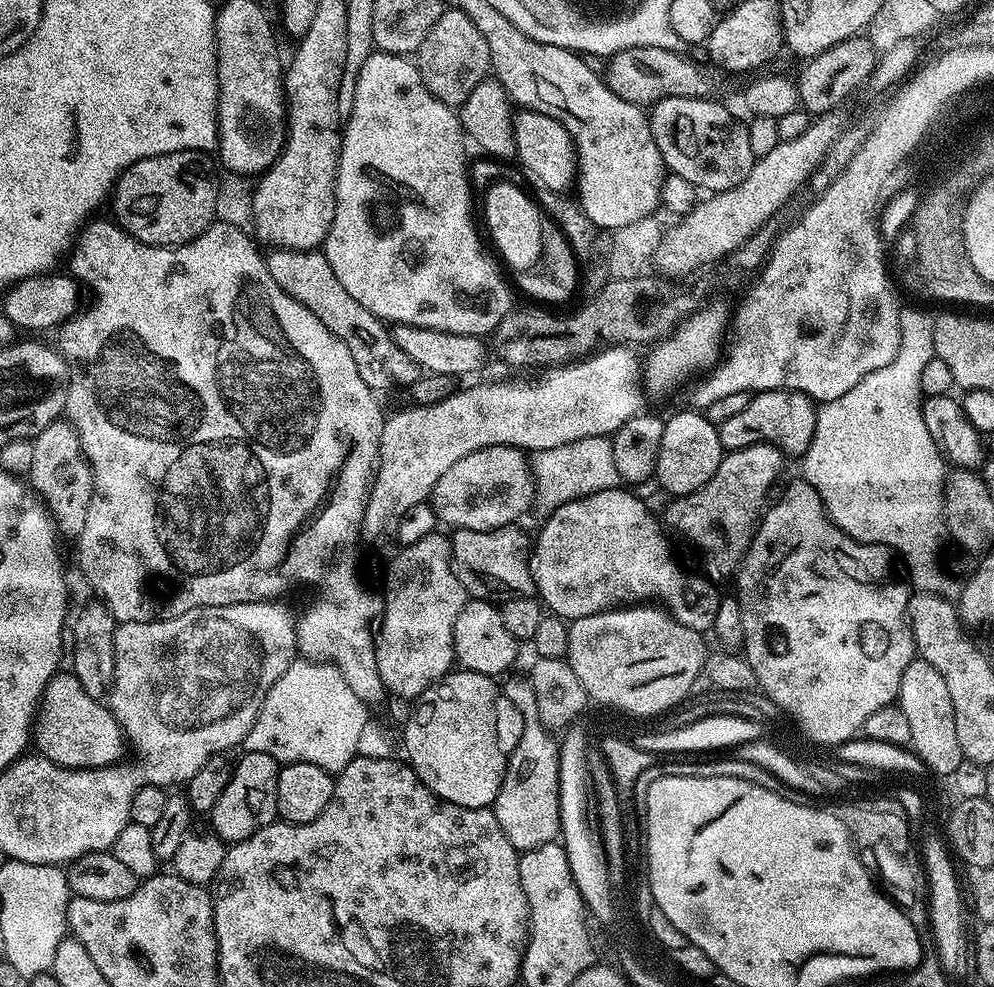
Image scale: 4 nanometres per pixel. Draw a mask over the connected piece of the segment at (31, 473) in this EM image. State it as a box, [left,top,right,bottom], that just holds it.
[26,419,92,538]

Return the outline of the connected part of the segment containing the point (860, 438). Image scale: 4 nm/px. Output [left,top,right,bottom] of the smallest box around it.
[802,308,961,598]

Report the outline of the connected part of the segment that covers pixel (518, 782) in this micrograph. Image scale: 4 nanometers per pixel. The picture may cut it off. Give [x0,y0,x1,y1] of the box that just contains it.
[494,679,561,850]

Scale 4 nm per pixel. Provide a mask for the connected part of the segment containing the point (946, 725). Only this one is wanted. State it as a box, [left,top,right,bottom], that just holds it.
[898,658,965,778]

